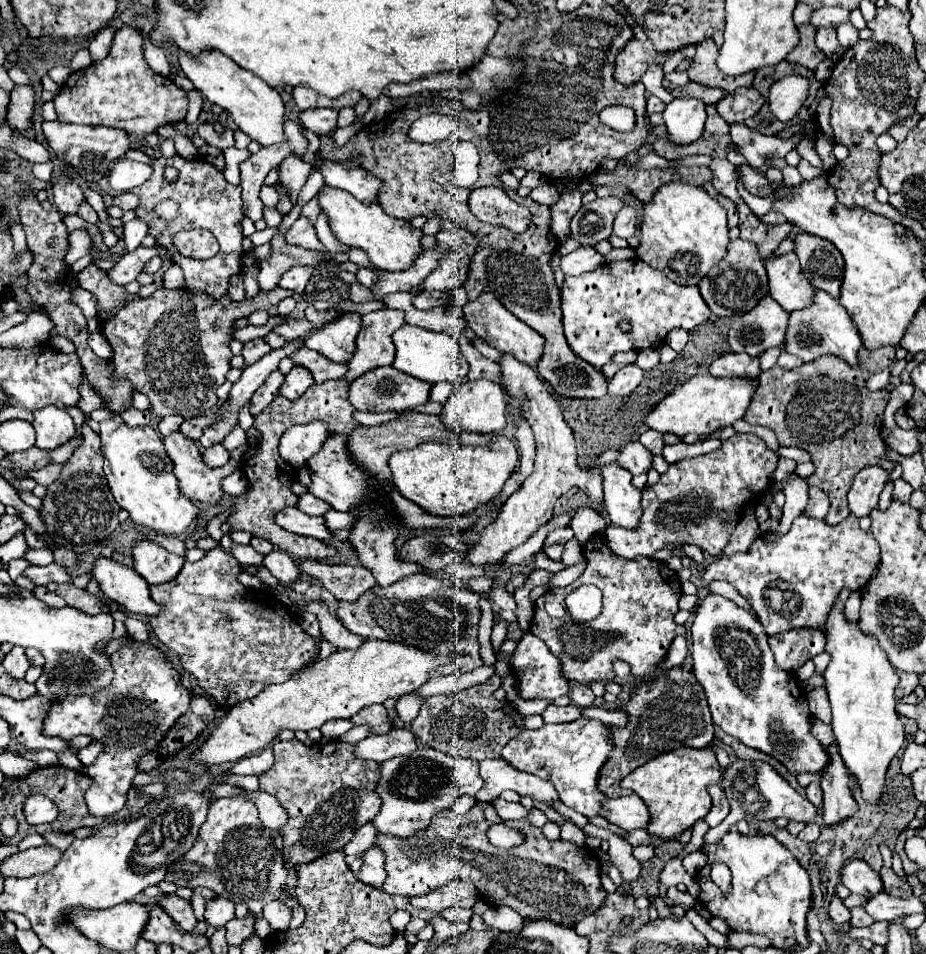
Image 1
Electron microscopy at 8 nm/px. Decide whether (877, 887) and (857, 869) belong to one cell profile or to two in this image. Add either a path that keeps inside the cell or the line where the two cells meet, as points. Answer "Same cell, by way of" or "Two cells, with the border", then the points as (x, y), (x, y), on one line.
Same cell, by way of (865, 880)

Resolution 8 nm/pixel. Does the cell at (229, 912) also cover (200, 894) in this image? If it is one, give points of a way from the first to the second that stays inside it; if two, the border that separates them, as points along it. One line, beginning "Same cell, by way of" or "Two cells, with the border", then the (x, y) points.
Two cells, with the border (204, 921), (205, 905), (209, 901), (214, 900), (214, 898), (218, 896)

